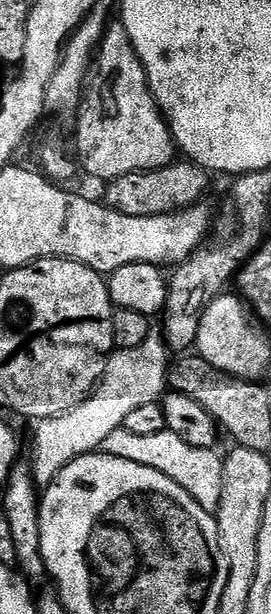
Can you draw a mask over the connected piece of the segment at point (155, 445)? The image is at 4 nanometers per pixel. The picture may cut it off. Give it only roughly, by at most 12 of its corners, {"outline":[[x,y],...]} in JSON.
{"outline":[[123,429],[100,451],[166,473],[202,509],[222,499],[224,461],[178,433]]}

